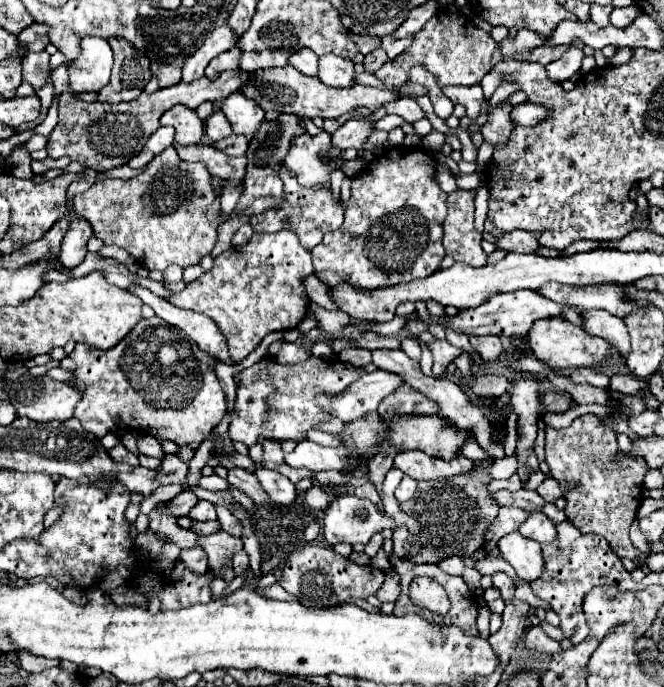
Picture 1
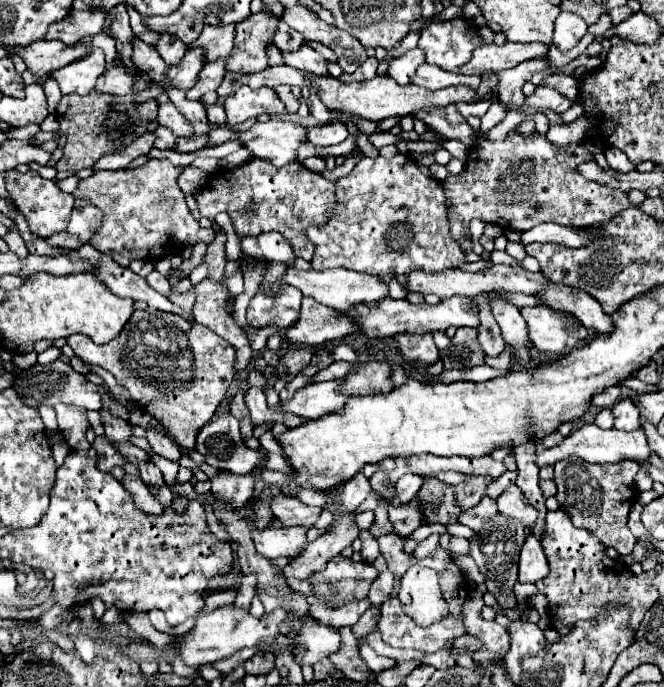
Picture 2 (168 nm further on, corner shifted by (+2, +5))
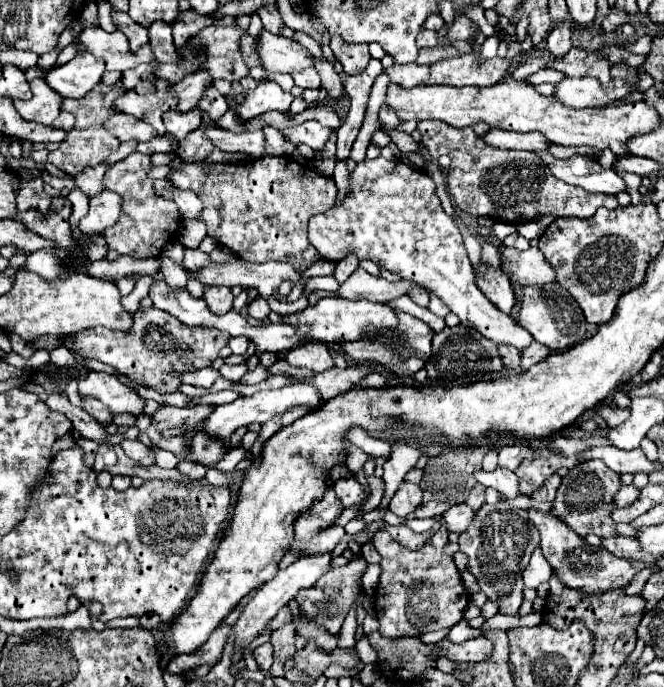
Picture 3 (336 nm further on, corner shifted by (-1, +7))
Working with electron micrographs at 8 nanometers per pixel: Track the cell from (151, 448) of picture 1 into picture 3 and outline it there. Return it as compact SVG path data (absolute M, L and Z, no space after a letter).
M81 397L81 401L83 401L83 409L93 417L93 419L97 419L99 423L103 423L103 425L107 425L107 423L111 423L111 413L105 409L105 405L101 405L97 399L91 399L91 397Z

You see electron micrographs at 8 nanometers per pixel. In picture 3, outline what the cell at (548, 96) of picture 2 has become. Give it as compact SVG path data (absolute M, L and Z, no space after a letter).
M565 77L561 83L557 83L557 93L553 97L565 103L567 107L581 109L581 107L613 105L615 101L621 101L633 93L635 93L633 85L617 77L611 77L607 87L603 87L595 77L579 77L579 79Z

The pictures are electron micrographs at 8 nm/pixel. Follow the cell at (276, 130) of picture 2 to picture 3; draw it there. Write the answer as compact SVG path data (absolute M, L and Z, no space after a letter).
M213 123L205 125L205 137L221 151L225 153L247 153L253 159L263 157L263 147L265 147L265 137L263 131L227 131L219 129Z

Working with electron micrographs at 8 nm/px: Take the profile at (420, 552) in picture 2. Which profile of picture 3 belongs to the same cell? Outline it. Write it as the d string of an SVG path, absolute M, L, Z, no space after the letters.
M385 525L383 531L387 531L395 541L399 541L401 545L405 545L409 549L421 549L425 545L427 537L429 537L429 533L415 533L409 527L405 527L405 525L399 525L399 527Z

